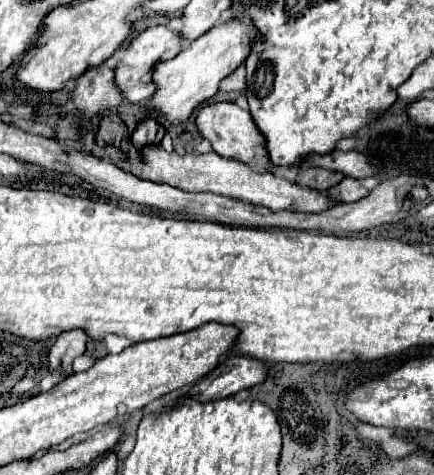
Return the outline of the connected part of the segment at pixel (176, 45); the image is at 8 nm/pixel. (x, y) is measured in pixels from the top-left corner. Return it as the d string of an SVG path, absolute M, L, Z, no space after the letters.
M152 26L152 28L146 28L140 36L136 36L132 40L132 44L128 46L126 56L116 64L116 84L120 86L124 98L136 104L140 100L146 100L146 98L154 96L154 92L158 88L152 80L156 64L164 62L164 60L170 60L178 52L182 52L182 42L184 42L182 34L178 34L176 30L170 30L168 26Z

